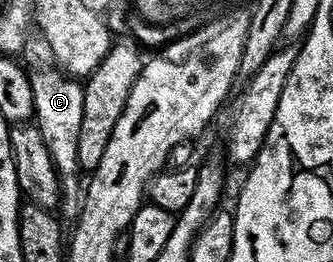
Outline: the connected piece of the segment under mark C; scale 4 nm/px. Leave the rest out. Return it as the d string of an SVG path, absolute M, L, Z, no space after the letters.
M56 65L41 66L29 74L31 96L33 97L32 121L43 132L47 150L61 177L60 209L65 209L69 220L76 219L83 197L83 182L77 179L82 169L79 164L79 127L83 124L84 85L78 79L68 75Z

